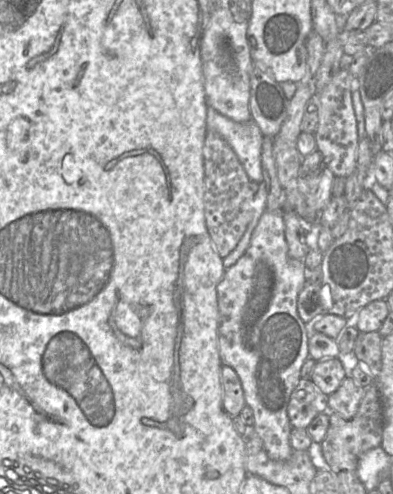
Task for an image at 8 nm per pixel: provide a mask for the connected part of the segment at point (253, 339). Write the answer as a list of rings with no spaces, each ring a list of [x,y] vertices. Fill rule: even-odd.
[[[266,210],[260,216],[253,232],[249,247],[246,252],[236,261],[234,265],[225,269],[222,280],[217,287],[217,303],[219,310],[218,346],[222,365],[231,366],[237,373],[243,388],[244,398],[247,406],[252,409],[254,416],[254,432],[260,436],[267,455],[276,461],[288,460],[293,452],[290,444],[290,433],[292,426],[288,417],[288,403],[292,392],[298,385],[301,377],[301,368],[305,360],[310,357],[308,340],[310,332],[313,331],[313,321],[305,323],[299,316],[297,310],[298,294],[306,283],[306,268],[303,260],[296,260],[289,256],[288,244],[285,238],[285,226],[282,210]]]

